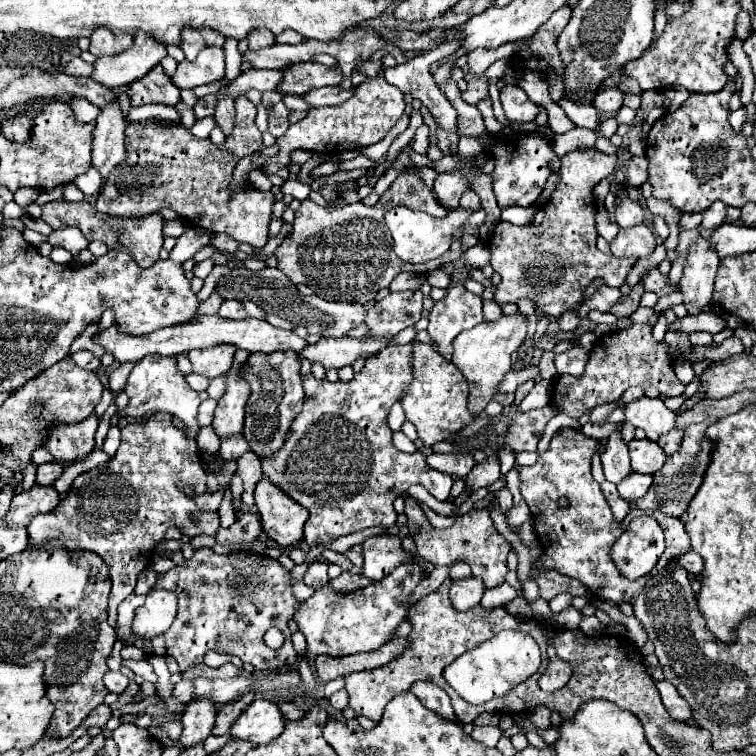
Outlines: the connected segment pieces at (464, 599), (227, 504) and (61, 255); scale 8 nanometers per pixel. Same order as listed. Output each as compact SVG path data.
M467 577L467 579L453 581L449 595L451 595L451 603L457 611L467 611L481 601L483 593L485 593L483 581L475 579L475 577Z
M230 484L224 490L224 497L219 507L219 517L221 517L221 527L229 527L235 523L235 513L233 513L232 506L232 492Z
M53 247L53 251L51 251L49 257L51 257L55 263L59 263L59 265L69 265L69 263L73 261L71 253L69 253L67 249L61 249L61 247Z

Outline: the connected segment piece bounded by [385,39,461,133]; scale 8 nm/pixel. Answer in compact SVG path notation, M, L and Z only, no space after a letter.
M461 39L445 41L445 43L439 45L437 49L429 51L429 53L425 53L425 55L419 55L419 57L407 61L405 65L397 65L397 67L393 67L393 69L385 69L387 81L389 81L391 85L399 87L403 93L411 93L413 99L419 99L419 101L433 113L433 117L435 117L435 121L439 123L439 127L441 127L443 131L447 131L447 133L457 133L457 117L455 117L455 109L447 103L447 97L445 97L445 95L439 91L439 87L435 85L433 75L429 73L429 67L431 67L431 63L441 61L441 59L445 59L447 55L453 55L459 47L461 47Z

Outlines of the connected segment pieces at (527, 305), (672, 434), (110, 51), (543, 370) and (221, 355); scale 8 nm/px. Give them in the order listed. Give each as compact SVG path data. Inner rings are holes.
M523 298L517 302L517 306L519 308L519 311L523 313L523 315L527 316L527 318L529 318L527 336L525 338L526 341L533 338L536 332L537 318L535 315L534 302L529 298Z
M673 427L667 435L661 435L661 437L657 439L657 443L659 443L659 447L665 451L665 455L673 455L673 453L677 451L679 443L681 443L681 437L683 437L683 433L681 433L677 427Z
M97 27L91 35L89 51L95 57L117 55L117 53L125 51L127 47L131 47L131 43L133 43L131 35L111 35L111 31L107 31L107 27Z
M553 351L543 352L538 368L539 373L543 379L550 381L554 380L555 376L557 376L558 373L554 364Z
M221 343L221 345L215 345L211 349L209 347L207 349L195 349L187 357L189 357L195 373L209 377L209 379L215 379L219 375L225 375L231 369L235 351L237 351L237 347Z

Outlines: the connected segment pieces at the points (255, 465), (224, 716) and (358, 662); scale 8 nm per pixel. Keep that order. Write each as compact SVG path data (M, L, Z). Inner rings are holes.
M247 451L247 455L241 455L237 459L237 475L241 475L241 479L245 483L245 491L243 491L241 501L243 501L243 505L253 507L255 505L253 491L255 491L257 481L261 479L261 459L253 451Z
M247 693L243 695L241 699L237 701L231 701L231 703L225 703L219 713L217 713L217 721L215 721L215 727L213 727L213 735L227 735L227 731L231 729L231 723L235 723L235 719L245 711L245 707L255 699L253 693Z
M393 639L391 643L383 643L383 647L379 647L379 651L347 655L343 659L319 655L319 657L315 657L313 669L321 677L321 681L327 683L341 675L349 675L349 673L365 671L365 669L377 669L381 665L387 665L391 659L401 655L403 649L407 649L407 645L409 643L405 639Z

